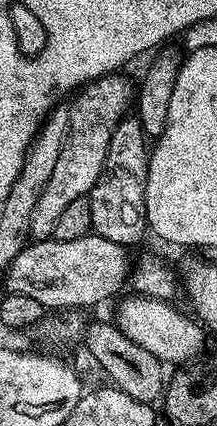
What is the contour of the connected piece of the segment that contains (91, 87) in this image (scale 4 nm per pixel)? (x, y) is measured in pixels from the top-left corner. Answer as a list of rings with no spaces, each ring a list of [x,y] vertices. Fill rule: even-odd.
[[[123,74],[98,76],[74,97],[75,105],[70,105],[71,121],[65,146],[57,158],[53,174],[41,190],[41,198],[37,198],[37,206],[33,206],[33,218],[29,218],[31,240],[50,240],[54,237],[57,218],[72,202],[82,196],[90,197],[97,178],[101,178],[105,166],[105,154],[109,150],[109,138],[113,138],[113,130],[128,115],[133,104],[133,84]]]

